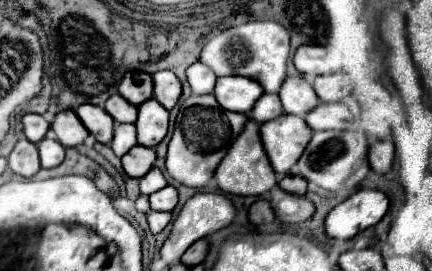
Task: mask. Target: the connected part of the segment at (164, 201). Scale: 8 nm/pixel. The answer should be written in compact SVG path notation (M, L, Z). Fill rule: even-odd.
M166 186L166 188L162 188L160 192L154 192L152 196L150 196L150 200L152 200L152 210L174 210L174 206L178 204L178 192L176 192L176 188L174 186Z

